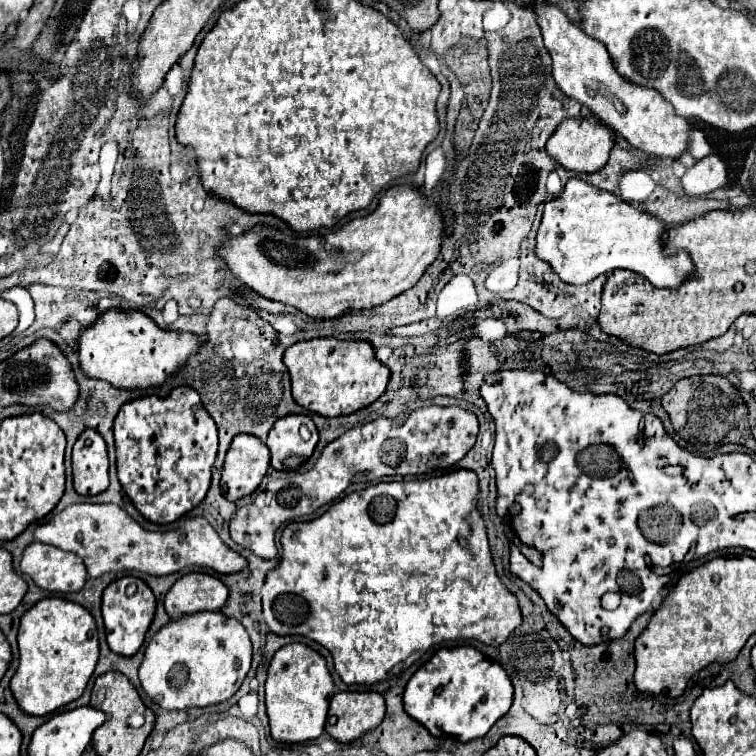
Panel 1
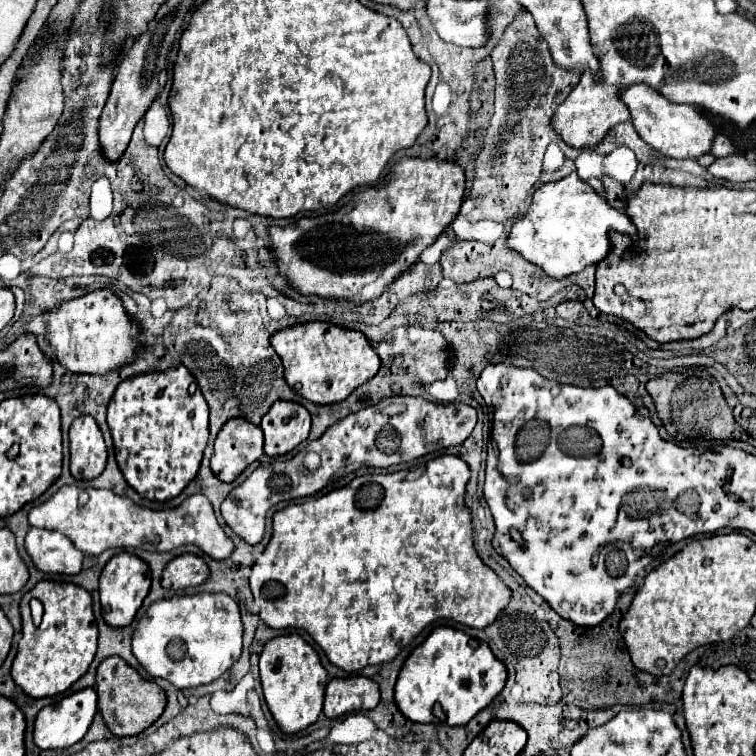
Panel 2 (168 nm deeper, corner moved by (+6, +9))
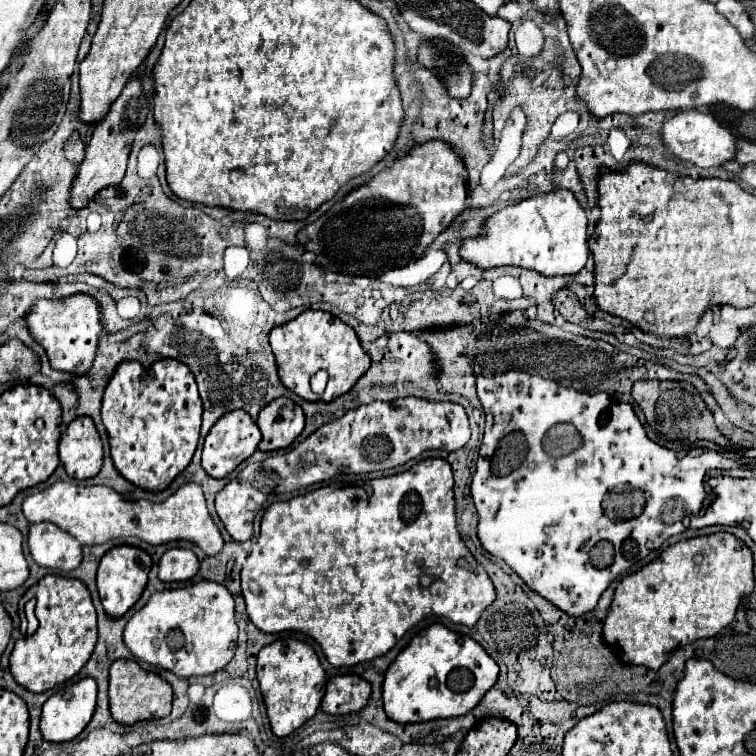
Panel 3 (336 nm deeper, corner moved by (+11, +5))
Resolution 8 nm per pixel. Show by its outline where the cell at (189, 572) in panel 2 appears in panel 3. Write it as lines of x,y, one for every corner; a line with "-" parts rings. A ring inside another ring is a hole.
172,547
158,561
158,577
162,581
188,581
198,571
198,557
190,549

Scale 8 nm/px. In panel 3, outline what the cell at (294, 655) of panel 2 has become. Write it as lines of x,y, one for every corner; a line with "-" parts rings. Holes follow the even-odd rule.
278,639
262,647
258,653
256,673
258,673
260,691
264,697
264,705
266,705
274,735
278,737
290,735
304,721
314,717
324,697
326,671
322,669
316,651
308,643
298,639

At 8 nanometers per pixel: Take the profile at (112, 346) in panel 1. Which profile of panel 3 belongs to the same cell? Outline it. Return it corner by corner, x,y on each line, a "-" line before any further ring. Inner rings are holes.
72,295
64,299
38,299
28,315
28,329
36,343
40,343
50,359
52,369
68,371
68,373
88,373
94,363
98,339
102,333
100,307
98,301
90,295

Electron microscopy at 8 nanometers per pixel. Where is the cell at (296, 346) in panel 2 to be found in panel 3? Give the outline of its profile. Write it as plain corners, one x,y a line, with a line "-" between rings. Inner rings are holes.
308,309
286,325
274,327
270,333
270,345
276,357
280,381
306,401
334,401
336,397
348,393
370,365
370,357
362,349
356,331
326,311
-
320,369
328,371
330,377
324,393
316,395
310,389
310,377

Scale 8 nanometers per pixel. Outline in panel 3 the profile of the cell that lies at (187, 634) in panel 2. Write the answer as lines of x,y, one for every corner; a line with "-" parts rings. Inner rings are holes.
198,581
178,589
156,591
148,599
148,603
132,615
132,619
124,627
124,643
134,657
170,669
178,677
186,679
198,675
210,675
226,667
234,657
236,639
238,639
238,625
234,617
234,599
224,585
218,585
214,581

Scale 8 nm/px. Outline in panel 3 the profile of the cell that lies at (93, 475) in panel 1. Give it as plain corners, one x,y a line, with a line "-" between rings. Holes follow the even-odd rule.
76,417
60,437
60,461
74,479
90,479
102,467
102,441
90,417

